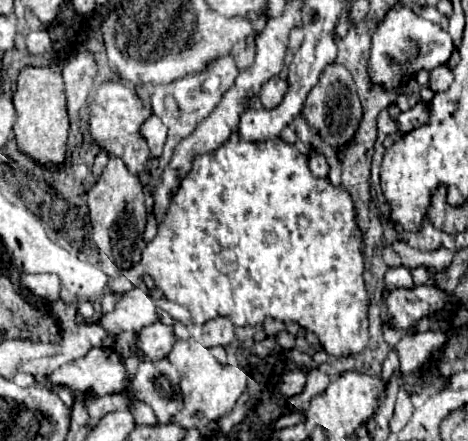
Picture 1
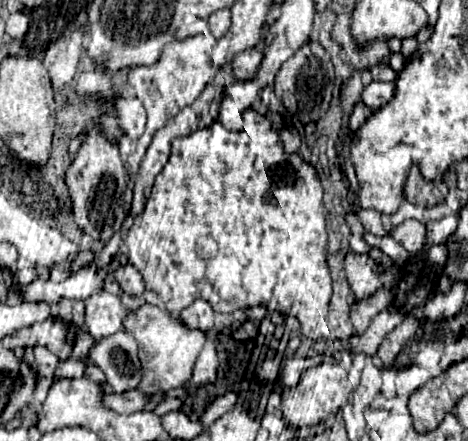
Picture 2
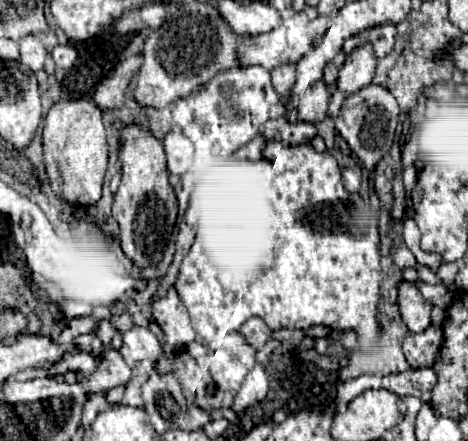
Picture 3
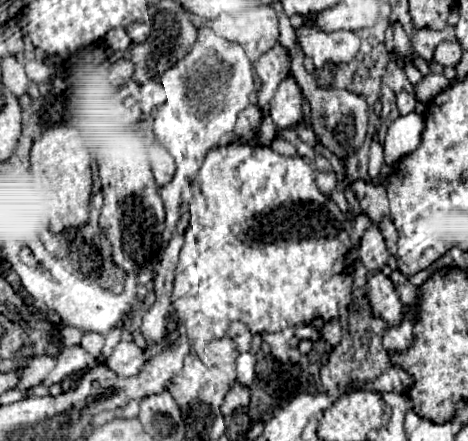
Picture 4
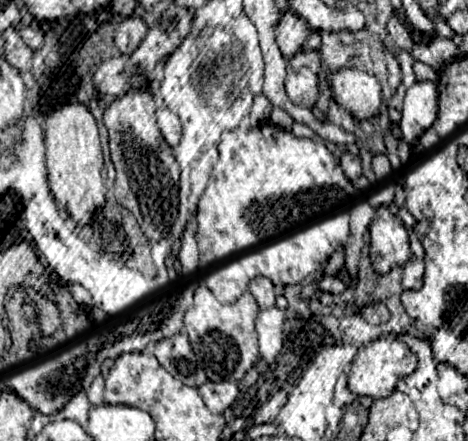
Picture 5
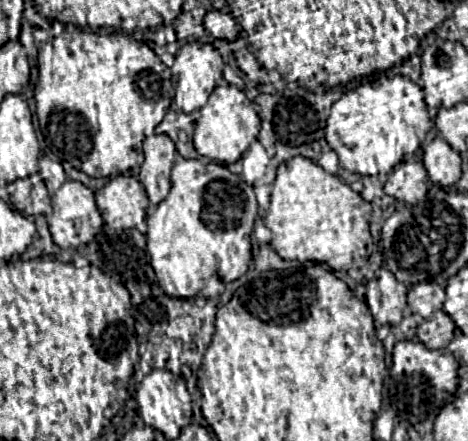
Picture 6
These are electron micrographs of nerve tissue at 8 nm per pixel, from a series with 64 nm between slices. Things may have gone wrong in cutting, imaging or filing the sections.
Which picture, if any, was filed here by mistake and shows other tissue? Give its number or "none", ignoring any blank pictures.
6

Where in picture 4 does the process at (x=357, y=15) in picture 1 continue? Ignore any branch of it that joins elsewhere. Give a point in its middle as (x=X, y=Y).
(x=338, y=47)

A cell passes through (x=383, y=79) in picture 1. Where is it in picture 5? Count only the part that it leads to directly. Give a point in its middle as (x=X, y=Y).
(x=464, y=22)

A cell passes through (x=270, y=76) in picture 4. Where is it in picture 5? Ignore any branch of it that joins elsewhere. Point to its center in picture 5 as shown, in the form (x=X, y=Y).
(x=293, y=31)

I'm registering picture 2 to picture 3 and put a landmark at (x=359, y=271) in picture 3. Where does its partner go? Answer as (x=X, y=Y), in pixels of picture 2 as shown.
(x=298, y=232)

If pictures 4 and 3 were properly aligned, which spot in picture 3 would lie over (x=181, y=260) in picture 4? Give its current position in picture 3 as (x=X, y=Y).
(x=191, y=246)

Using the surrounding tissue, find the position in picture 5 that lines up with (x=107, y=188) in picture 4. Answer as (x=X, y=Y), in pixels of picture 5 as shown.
(x=121, y=157)

